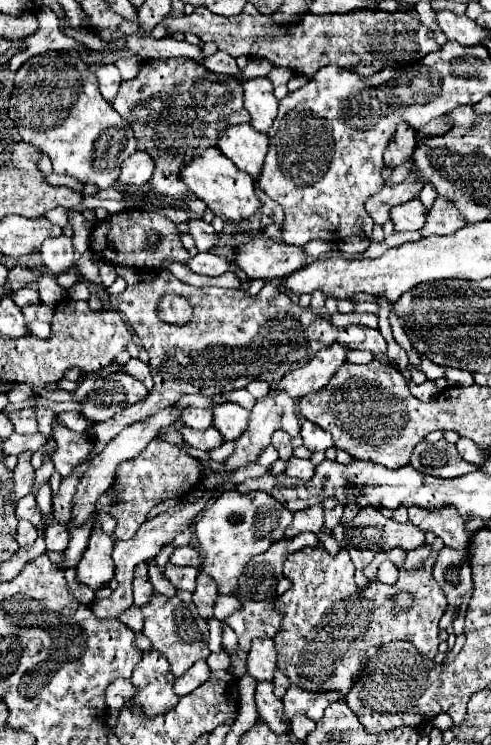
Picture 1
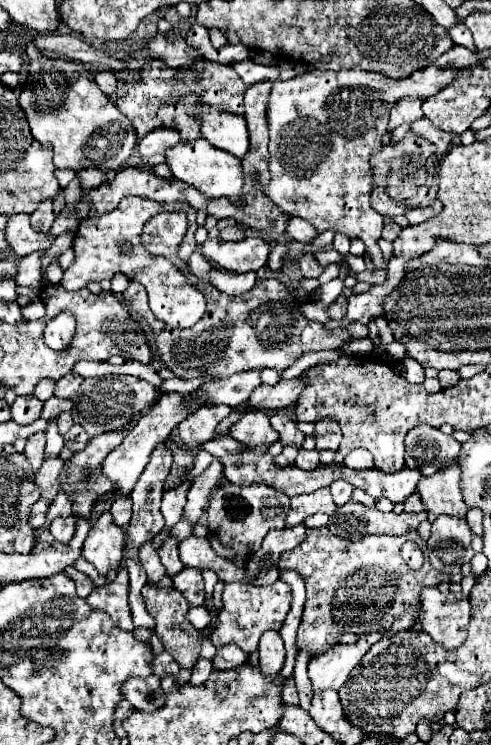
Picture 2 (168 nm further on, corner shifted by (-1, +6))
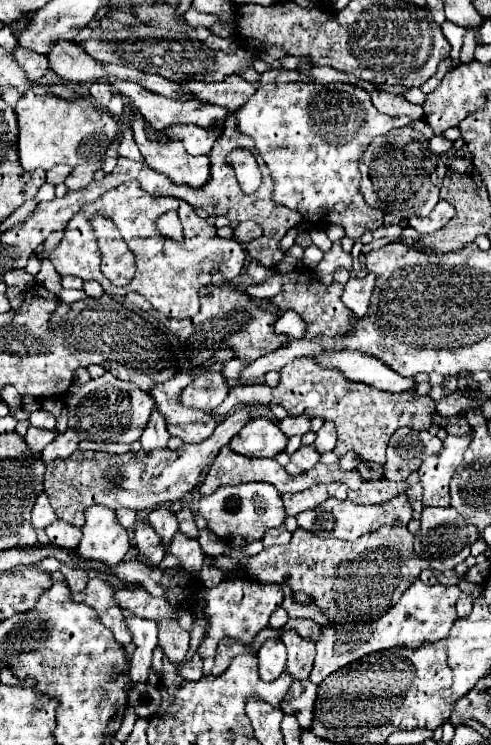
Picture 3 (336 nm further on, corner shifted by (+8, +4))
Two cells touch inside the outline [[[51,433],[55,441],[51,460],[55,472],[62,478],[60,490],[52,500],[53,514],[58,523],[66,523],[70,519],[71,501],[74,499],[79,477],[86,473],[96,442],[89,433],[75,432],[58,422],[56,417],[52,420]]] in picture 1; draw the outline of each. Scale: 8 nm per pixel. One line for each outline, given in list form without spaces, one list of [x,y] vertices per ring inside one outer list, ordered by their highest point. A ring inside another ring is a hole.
[[[58,418],[52,420],[51,437],[54,437],[55,450],[51,453],[54,470],[62,479],[73,475],[77,467],[89,461],[94,453],[95,441],[87,432],[75,432]]]
[[[89,461],[83,463],[81,467],[77,467],[73,475],[69,475],[67,479],[62,479],[58,490],[58,494],[53,496],[52,506],[54,518],[58,523],[69,522],[71,515],[71,501],[74,499],[75,489],[77,487],[79,477],[86,473]]]

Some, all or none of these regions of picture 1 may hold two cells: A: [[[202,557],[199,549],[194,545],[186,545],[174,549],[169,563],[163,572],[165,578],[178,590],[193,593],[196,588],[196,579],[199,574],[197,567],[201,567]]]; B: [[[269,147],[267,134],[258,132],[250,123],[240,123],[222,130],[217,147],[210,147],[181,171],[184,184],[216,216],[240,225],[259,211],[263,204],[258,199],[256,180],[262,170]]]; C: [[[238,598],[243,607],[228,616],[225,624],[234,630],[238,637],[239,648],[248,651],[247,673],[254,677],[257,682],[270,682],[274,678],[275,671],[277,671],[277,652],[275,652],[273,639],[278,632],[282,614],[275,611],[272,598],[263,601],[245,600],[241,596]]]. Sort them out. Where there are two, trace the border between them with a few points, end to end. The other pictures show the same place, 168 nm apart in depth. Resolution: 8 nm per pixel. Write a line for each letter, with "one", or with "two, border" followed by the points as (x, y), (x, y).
A: two, border (168, 563), (178, 566), (191, 565), (196, 567)
B: two, border (217, 146), (239, 169), (248, 173), (255, 180)
C: two, border (273, 638), (266, 636), (255, 638), (250, 643), (248, 651)

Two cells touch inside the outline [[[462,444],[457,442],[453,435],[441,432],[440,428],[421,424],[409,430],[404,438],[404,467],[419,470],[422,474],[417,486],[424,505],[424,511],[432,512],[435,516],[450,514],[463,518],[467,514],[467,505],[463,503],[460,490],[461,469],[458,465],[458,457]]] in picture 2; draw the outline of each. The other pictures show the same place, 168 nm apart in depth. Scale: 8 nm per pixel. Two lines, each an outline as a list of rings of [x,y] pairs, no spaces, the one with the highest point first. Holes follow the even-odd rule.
[[[421,424],[409,430],[404,438],[404,467],[419,470],[422,477],[432,476],[435,471],[443,469],[448,462],[458,459],[462,444],[453,435],[441,432],[440,428]]]
[[[455,459],[432,476],[420,478],[416,493],[420,495],[424,511],[432,512],[435,516],[450,514],[458,518],[467,514],[468,508],[463,503],[460,490],[460,474],[458,459]]]

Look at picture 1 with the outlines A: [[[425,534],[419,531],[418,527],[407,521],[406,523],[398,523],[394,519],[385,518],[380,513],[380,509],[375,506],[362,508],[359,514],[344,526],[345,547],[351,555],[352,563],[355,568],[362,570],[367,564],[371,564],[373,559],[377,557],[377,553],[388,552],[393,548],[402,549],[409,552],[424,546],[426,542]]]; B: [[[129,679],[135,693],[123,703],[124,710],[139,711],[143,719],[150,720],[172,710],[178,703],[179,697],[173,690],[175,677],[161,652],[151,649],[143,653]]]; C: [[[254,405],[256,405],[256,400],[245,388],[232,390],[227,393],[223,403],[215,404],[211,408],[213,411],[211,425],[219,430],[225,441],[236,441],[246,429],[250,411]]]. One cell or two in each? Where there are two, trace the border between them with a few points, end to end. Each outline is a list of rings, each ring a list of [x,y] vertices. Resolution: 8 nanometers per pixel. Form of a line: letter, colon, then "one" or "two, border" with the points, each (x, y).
A: one
B: one
C: two, border (225, 400), (239, 403), (249, 411)

